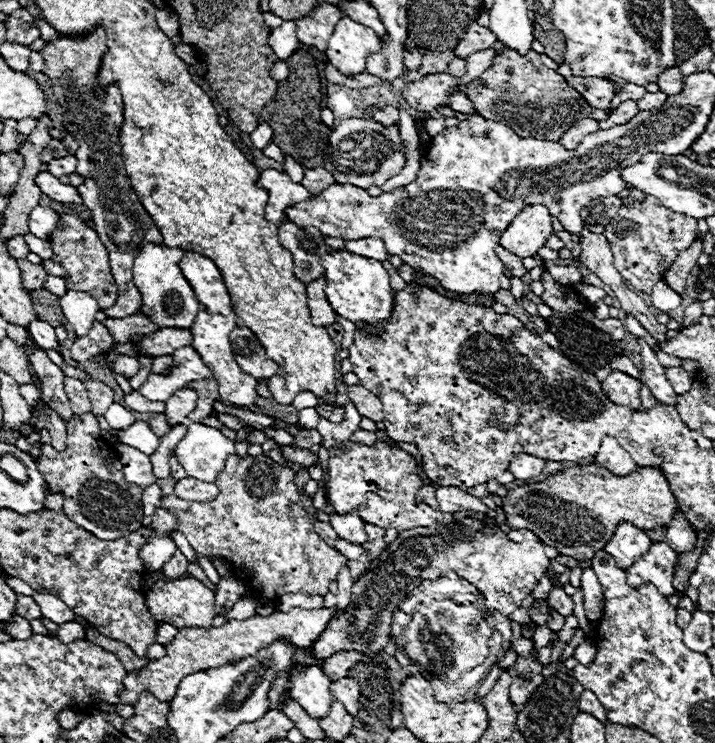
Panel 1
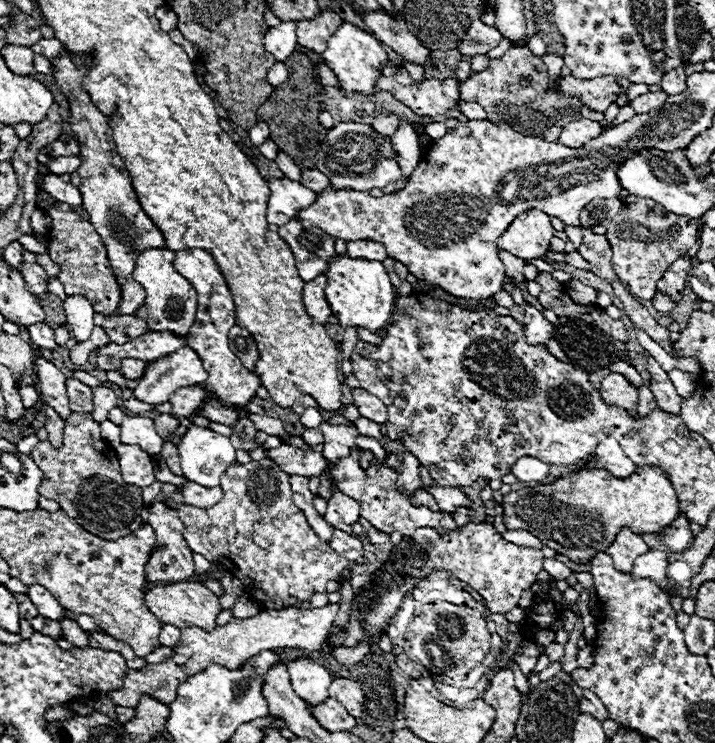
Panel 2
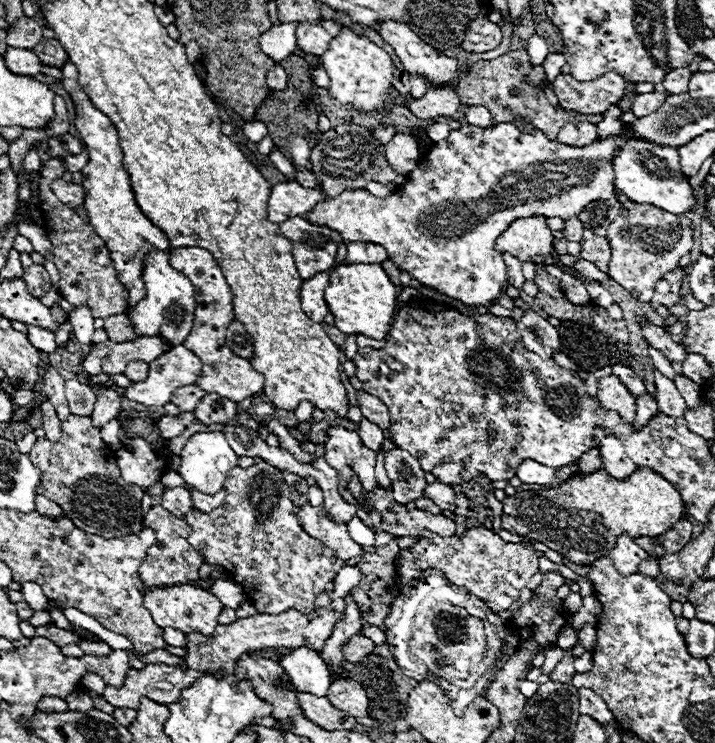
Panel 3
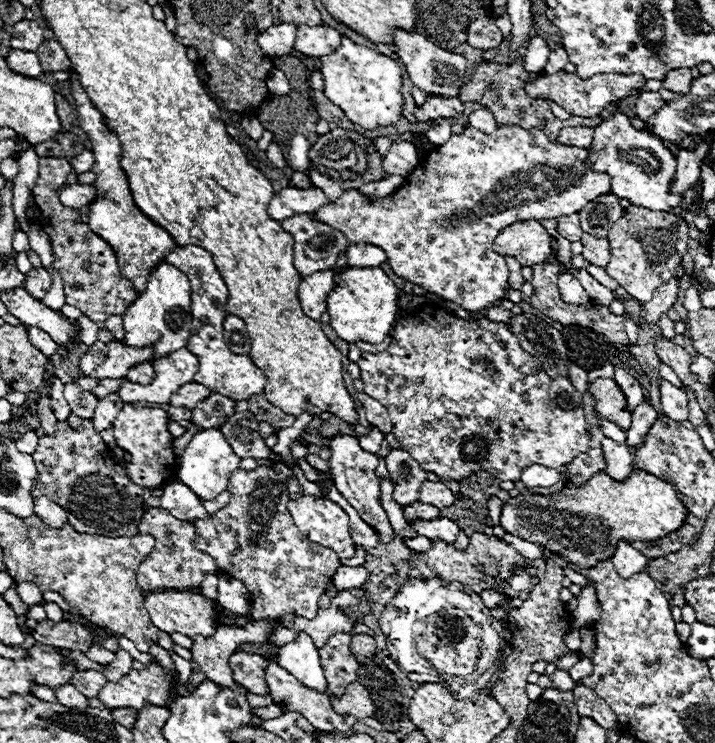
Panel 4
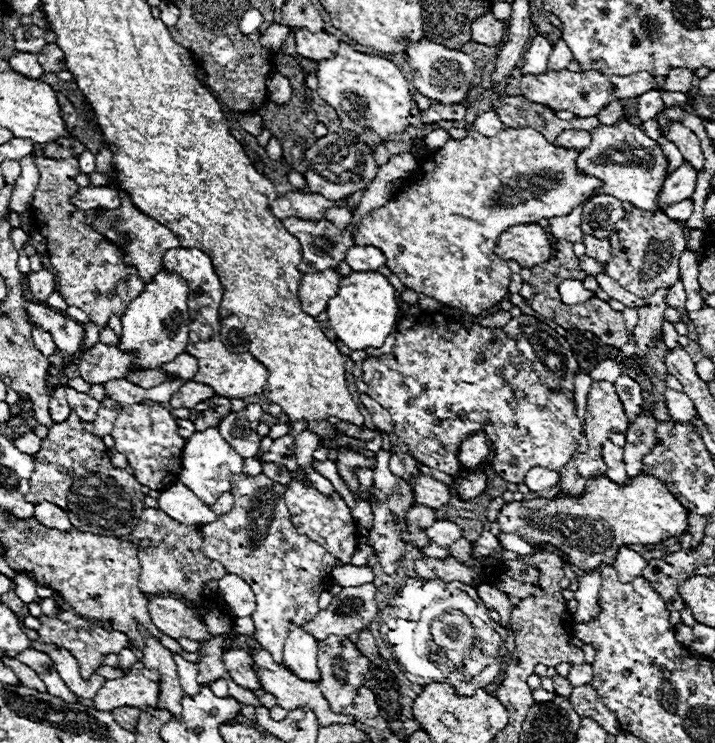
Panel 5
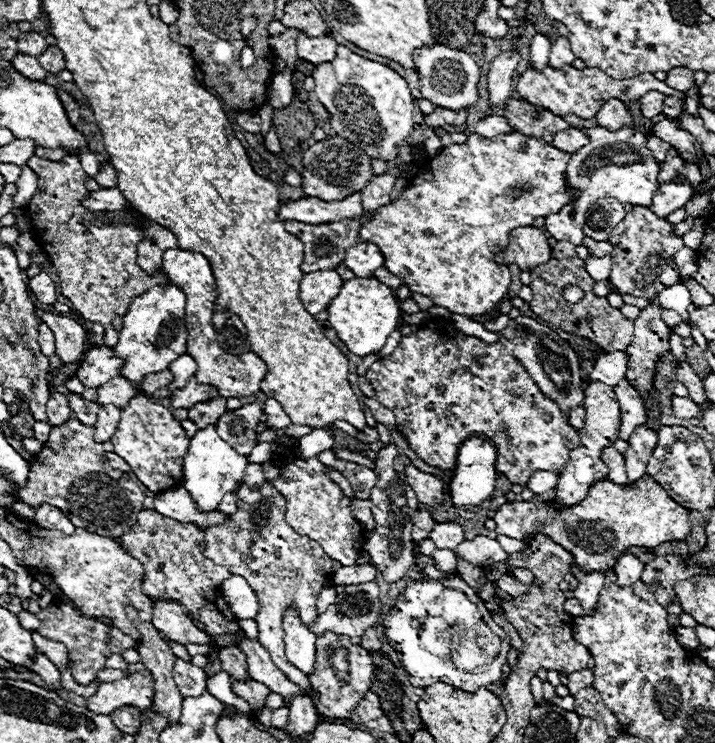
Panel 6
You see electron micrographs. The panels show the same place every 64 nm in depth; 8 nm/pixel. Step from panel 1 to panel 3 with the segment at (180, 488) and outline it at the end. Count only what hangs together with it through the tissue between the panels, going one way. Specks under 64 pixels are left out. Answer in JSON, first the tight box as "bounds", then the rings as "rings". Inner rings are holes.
{"bounds":[190,488,226,512],"rings":[[[190,488],[190,496],[192,496],[192,502],[194,502],[194,506],[196,506],[198,510],[210,512],[212,508],[224,504],[224,496],[226,496],[226,492],[220,490],[220,492],[216,492],[216,494],[204,494],[204,492],[196,490],[196,488]]]}

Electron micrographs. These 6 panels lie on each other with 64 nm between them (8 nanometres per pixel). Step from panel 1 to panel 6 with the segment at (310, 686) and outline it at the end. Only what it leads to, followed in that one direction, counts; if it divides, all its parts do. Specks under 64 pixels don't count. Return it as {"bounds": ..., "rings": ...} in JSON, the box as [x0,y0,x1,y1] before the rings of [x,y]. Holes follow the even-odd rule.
{"bounds":[284,610,316,676],"rings":[[[288,610],[284,616],[286,630],[286,658],[292,666],[300,668],[306,676],[314,674],[316,662],[316,636],[308,632],[308,626],[300,624],[296,610]]]}

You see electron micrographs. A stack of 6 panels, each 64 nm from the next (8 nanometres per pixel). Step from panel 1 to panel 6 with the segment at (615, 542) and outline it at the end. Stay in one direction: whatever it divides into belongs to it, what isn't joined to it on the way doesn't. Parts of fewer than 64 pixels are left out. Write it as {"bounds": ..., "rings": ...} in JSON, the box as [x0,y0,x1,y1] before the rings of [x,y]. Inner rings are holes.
{"bounds":[614,552,644,586],"rings":[[[628,552],[620,554],[620,558],[616,560],[616,566],[614,566],[620,586],[628,586],[628,584],[634,584],[636,580],[640,580],[642,570],[644,570],[644,562],[640,562],[634,554],[628,554]]]}

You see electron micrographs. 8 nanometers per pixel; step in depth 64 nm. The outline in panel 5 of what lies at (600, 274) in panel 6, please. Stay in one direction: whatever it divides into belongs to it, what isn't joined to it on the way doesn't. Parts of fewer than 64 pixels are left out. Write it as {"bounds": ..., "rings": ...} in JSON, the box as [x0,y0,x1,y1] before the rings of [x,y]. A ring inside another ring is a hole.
{"bounds":[578,256,606,276],"rings":[[[580,256],[580,258],[578,258],[578,264],[580,264],[580,268],[582,268],[586,274],[590,274],[590,276],[596,276],[598,272],[604,272],[604,268],[606,268],[606,264],[600,264],[600,262],[596,262],[596,260],[588,258],[588,256]]]}

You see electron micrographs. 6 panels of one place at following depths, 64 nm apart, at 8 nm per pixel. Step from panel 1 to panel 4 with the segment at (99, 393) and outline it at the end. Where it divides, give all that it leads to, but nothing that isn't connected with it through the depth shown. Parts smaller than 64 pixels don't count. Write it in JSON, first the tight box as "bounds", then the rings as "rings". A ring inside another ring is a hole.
{"bounds":[92,392,124,432],"rings":[[[110,392],[108,400],[106,398],[98,400],[98,406],[96,406],[96,412],[94,412],[94,418],[92,418],[96,432],[106,430],[116,420],[122,406],[124,406],[124,402],[120,400],[120,396],[116,392]]]}

